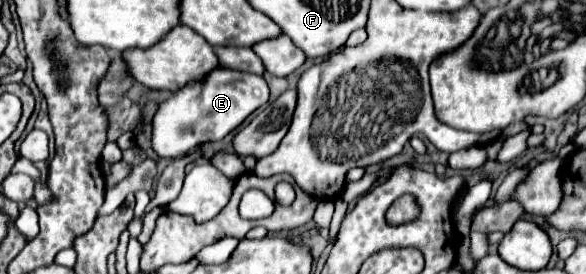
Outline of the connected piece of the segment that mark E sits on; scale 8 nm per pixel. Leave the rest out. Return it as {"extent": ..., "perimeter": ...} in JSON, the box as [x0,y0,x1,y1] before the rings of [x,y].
{"extent":[151,67,269,159],"perimeter":[[[217,67],[209,77],[189,81],[185,89],[179,89],[159,105],[153,117],[151,147],[161,159],[179,159],[201,143],[221,141],[267,101],[269,87],[261,75]]]}

